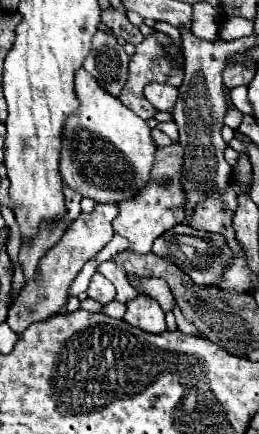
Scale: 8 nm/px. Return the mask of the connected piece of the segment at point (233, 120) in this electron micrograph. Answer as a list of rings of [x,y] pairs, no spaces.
[[[229,107],[223,123],[225,123],[227,127],[231,127],[231,129],[237,129],[237,127],[241,125],[241,119],[243,119],[243,113],[241,113],[239,109],[235,109],[235,107]]]

